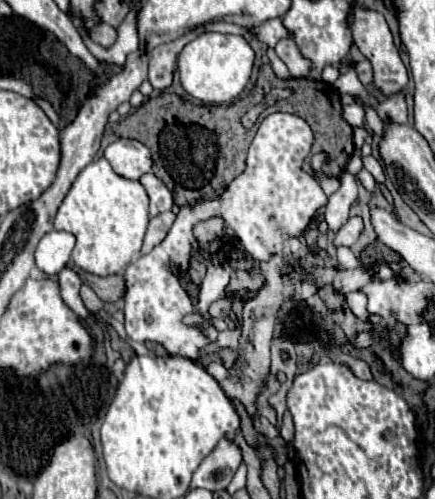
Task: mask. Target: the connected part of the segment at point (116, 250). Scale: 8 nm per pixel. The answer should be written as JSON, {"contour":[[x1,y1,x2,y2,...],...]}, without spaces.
{"contour":[[100,157,80,171,72,189,64,197,54,227,76,237,72,261,76,267,106,277,122,273,138,257,148,227,148,195,140,181,116,175,110,163]]}

